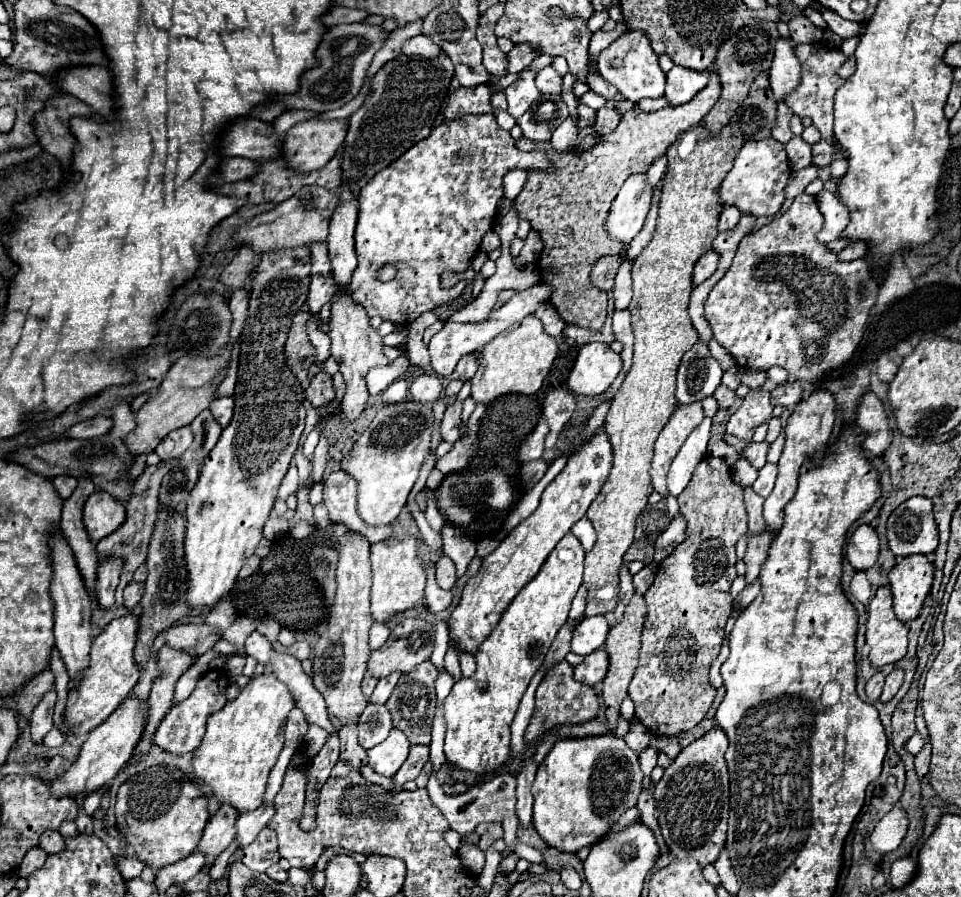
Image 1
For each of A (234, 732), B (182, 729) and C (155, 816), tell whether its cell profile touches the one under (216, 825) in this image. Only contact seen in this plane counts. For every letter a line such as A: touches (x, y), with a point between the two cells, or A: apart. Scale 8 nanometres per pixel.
A: touches (231, 806)
B: apart
C: touches (202, 833)

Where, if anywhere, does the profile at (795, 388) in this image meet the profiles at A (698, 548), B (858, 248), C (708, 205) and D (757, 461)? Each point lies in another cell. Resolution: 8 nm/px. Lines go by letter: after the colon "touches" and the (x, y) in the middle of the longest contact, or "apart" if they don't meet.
A: apart
B: apart
C: apart
D: apart

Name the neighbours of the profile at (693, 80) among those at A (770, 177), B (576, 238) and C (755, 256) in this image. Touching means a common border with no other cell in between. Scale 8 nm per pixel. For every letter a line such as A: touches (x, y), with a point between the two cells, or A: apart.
A: apart
B: touches (694, 96)
C: apart

